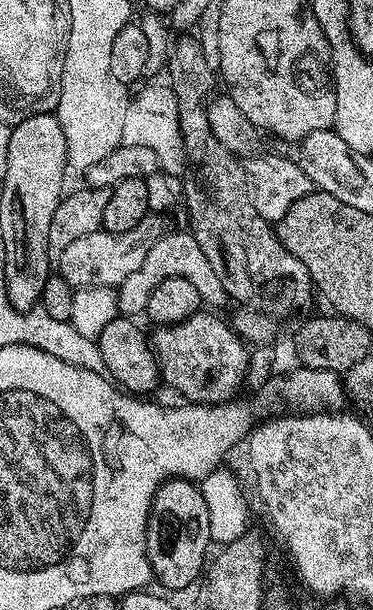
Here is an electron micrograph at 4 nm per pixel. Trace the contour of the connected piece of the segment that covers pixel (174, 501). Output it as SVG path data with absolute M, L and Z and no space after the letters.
M166 480L158 488L150 507L150 517L146 523L146 553L150 559L150 570L155 581L159 580L166 588L186 588L201 577L207 563L206 547L212 541L208 530L208 505L204 502L204 494L197 483L188 480Z

